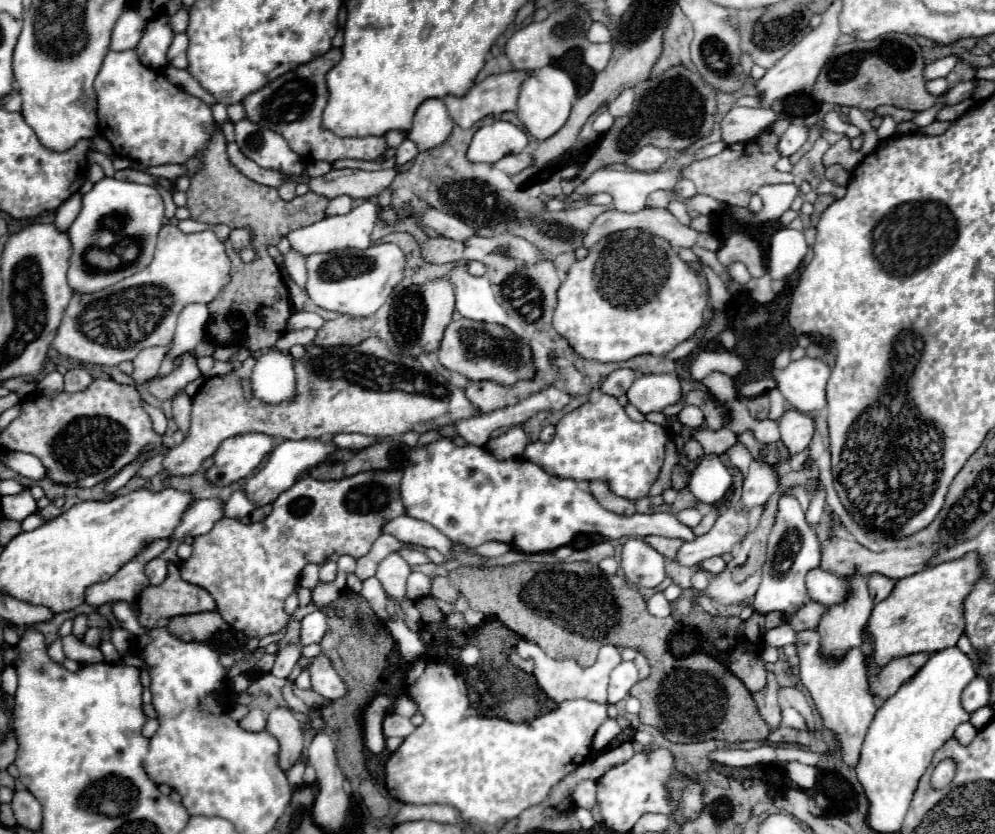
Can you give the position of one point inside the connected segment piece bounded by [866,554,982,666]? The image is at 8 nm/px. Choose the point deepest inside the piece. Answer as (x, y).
(924, 612)

